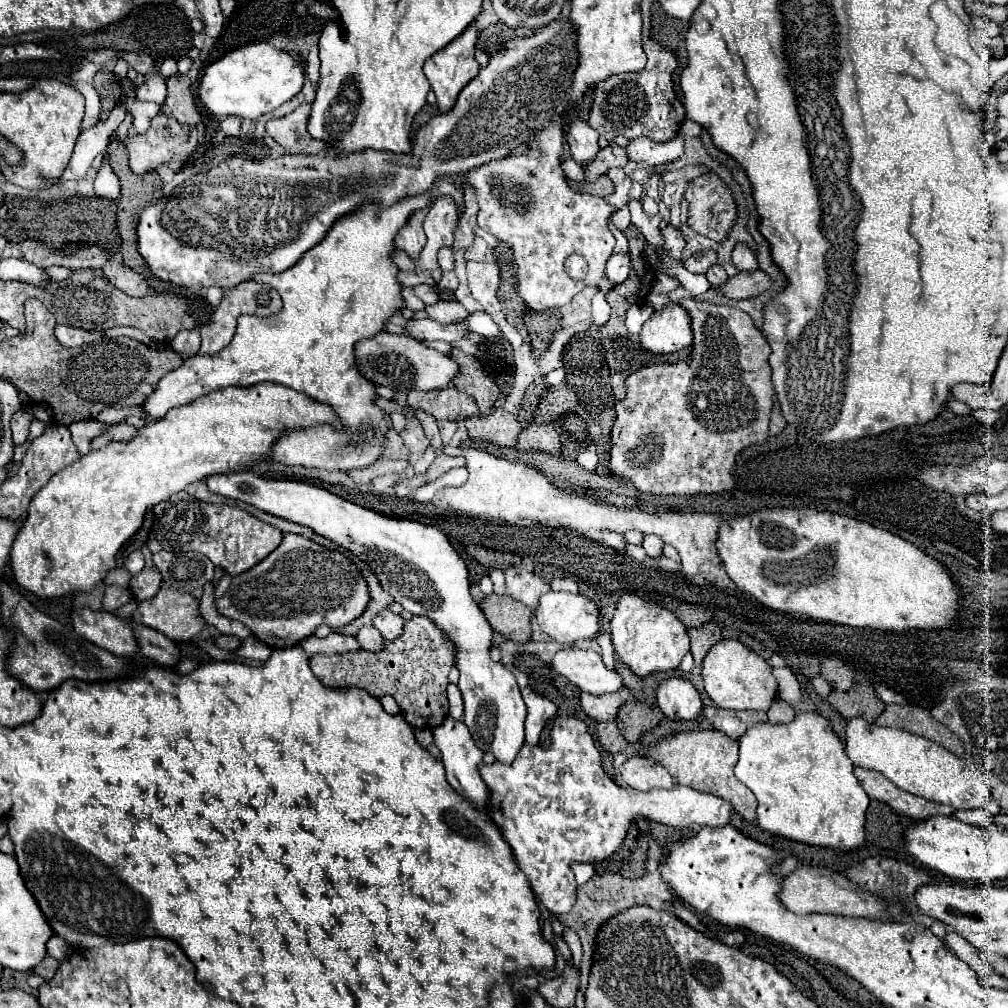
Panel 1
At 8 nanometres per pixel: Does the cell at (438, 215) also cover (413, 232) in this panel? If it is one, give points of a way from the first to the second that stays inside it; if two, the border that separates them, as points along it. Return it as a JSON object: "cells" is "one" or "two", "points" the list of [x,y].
{"cells":"two","points":[[396,249],[403,250],[412,261],[418,261],[426,244],[423,222],[436,199]]}

